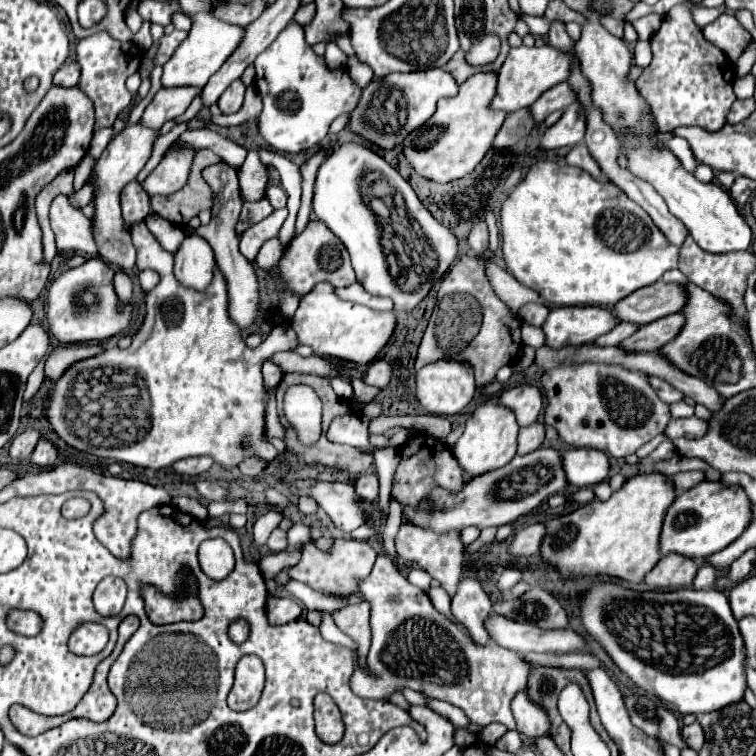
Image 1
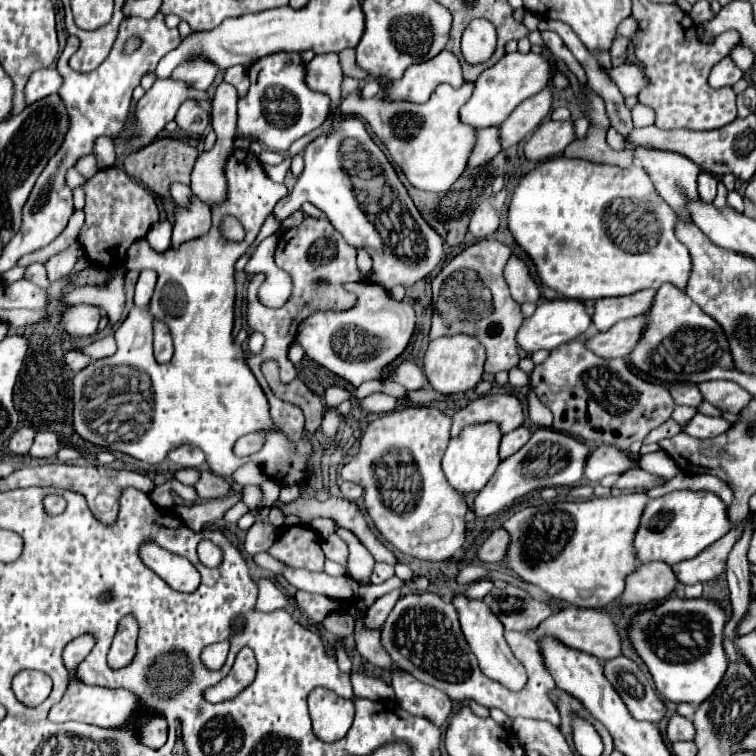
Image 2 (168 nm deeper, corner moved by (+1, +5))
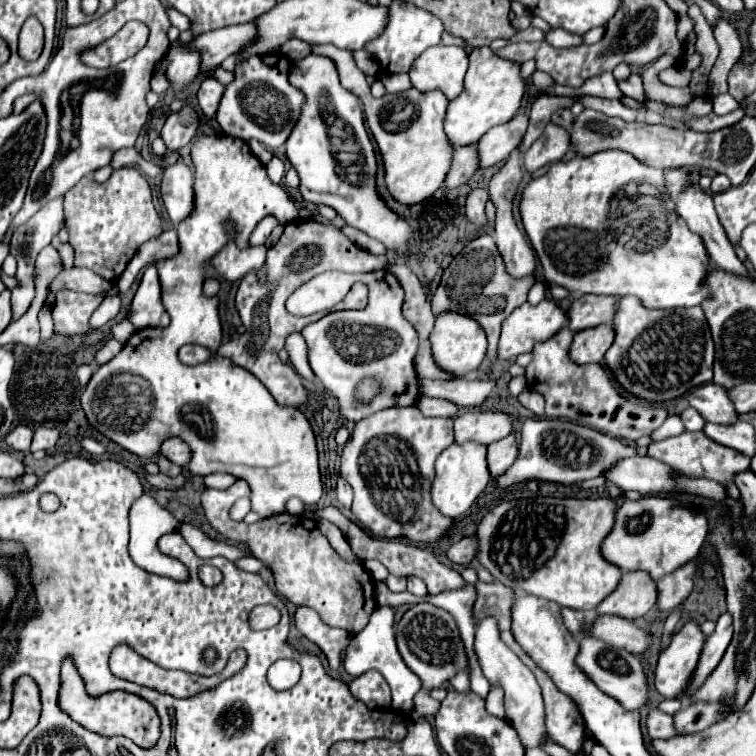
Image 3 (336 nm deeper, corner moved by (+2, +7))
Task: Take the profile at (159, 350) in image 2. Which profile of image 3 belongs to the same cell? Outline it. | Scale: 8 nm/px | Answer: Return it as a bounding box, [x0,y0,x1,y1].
[128,266,170,328]

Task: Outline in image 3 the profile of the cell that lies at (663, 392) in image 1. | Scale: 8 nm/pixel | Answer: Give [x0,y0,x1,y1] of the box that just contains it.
[688,382,738,424]

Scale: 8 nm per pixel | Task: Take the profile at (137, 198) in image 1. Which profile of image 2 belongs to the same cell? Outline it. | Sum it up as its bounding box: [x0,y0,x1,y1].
[79,166,159,269]

